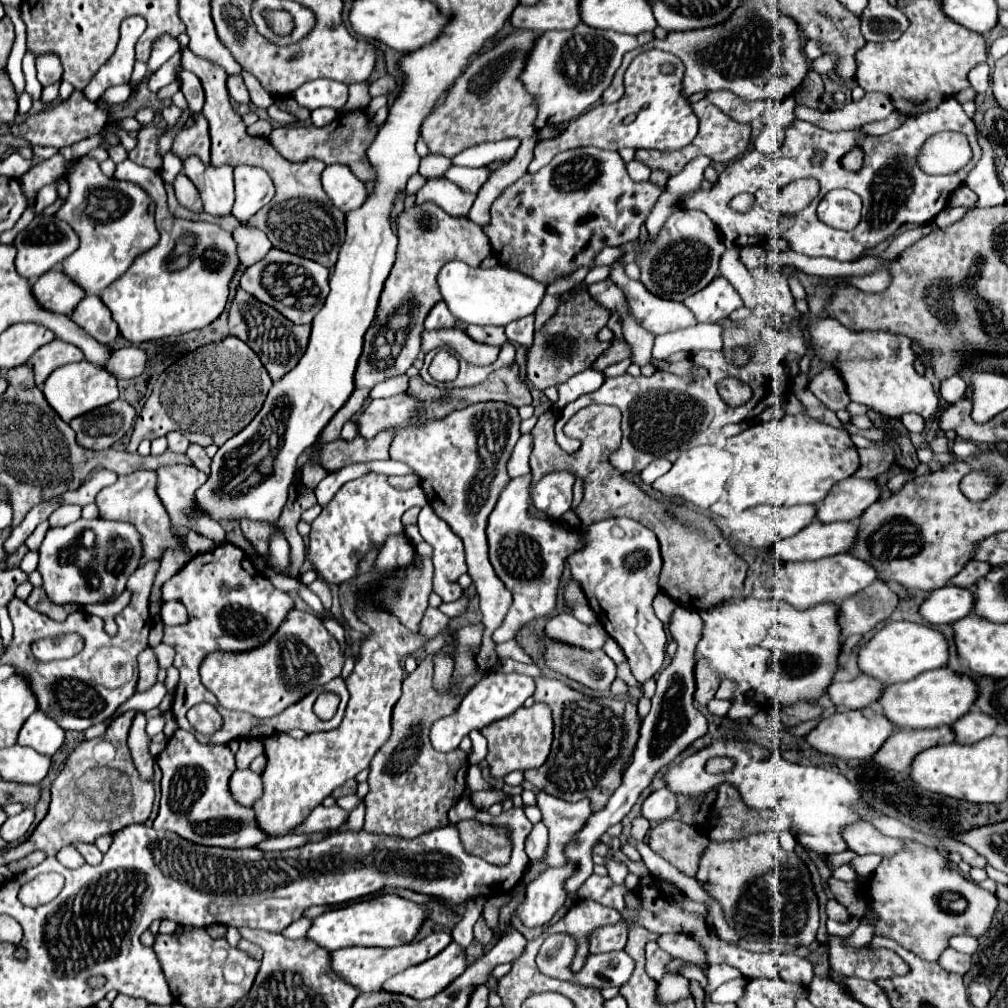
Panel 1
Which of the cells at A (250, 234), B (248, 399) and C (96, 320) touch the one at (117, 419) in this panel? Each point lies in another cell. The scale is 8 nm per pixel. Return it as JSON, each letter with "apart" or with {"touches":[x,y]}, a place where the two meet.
{"A":"apart","B":{"touches":[133,422]},"C":"apart"}

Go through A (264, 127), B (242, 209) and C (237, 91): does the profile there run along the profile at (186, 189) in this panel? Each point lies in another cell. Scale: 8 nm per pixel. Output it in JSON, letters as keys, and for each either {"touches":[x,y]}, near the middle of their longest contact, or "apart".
{"A":"apart","B":"apart","C":"apart"}

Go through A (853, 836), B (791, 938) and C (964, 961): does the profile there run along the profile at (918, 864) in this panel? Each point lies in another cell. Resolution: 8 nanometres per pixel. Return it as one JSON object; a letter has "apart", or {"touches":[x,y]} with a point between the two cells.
{"A":{"touches":[896,851]},"B":"apart","C":{"touches":[942,952]}}

